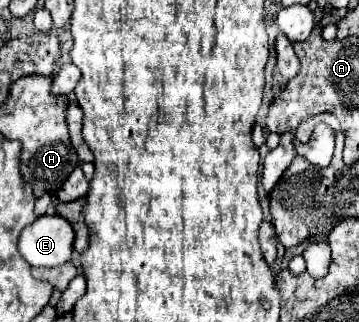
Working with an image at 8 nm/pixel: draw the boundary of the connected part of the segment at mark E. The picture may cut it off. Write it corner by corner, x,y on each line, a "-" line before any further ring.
43,214
19,238
19,252
31,266
57,268
71,260
75,232
59,214

